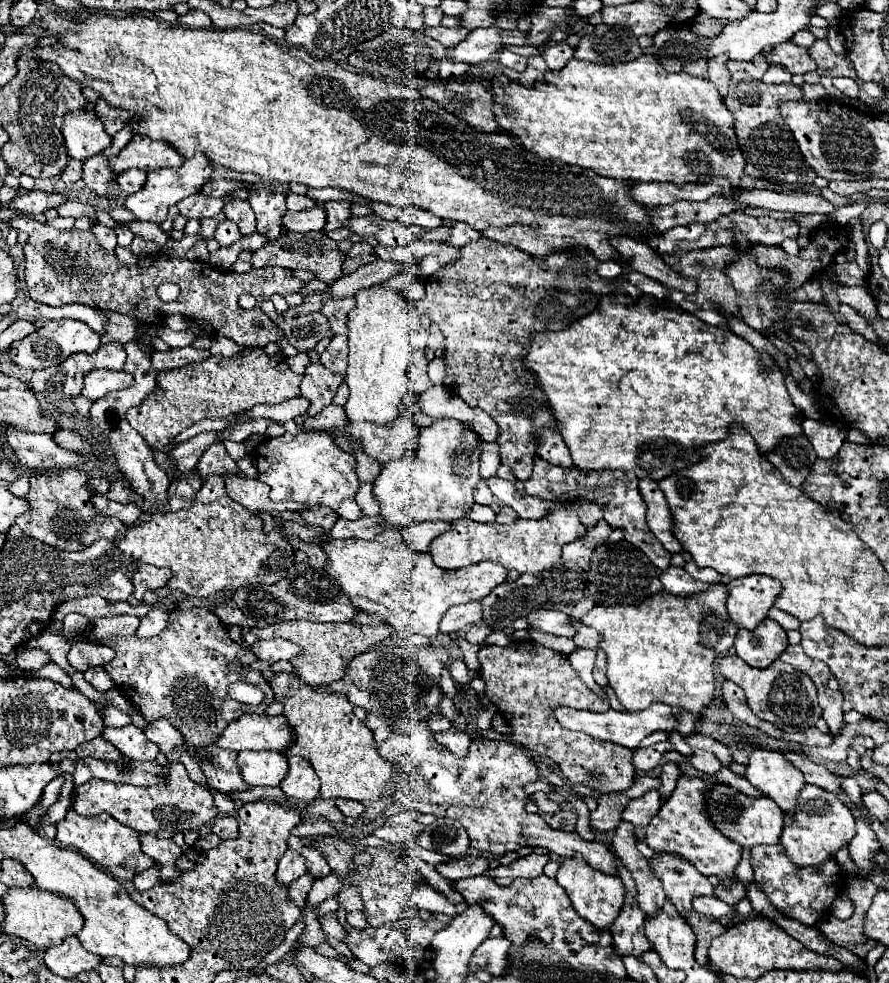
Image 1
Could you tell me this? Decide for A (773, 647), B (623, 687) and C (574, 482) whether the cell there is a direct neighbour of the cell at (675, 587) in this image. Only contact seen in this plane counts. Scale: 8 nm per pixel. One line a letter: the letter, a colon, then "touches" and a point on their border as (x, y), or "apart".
A: apart
B: touches (687, 595)
C: touches (666, 569)

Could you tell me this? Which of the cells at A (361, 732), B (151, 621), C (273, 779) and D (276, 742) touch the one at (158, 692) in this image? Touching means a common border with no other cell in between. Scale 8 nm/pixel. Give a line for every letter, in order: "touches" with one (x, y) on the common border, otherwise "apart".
A: touches (272, 690)
B: touches (158, 634)
C: touches (239, 772)
D: touches (227, 725)

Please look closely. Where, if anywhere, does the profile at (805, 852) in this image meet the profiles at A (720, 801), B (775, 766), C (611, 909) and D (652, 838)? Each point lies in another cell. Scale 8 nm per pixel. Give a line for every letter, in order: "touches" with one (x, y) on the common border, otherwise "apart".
A: touches (782, 830)
B: touches (796, 801)
C: apart
D: apart

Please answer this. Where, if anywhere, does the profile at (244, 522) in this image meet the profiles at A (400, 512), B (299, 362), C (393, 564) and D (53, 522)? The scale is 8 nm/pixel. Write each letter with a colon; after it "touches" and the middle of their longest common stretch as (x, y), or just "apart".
A: apart
B: apart
C: touches (264, 529)
D: touches (123, 535)

